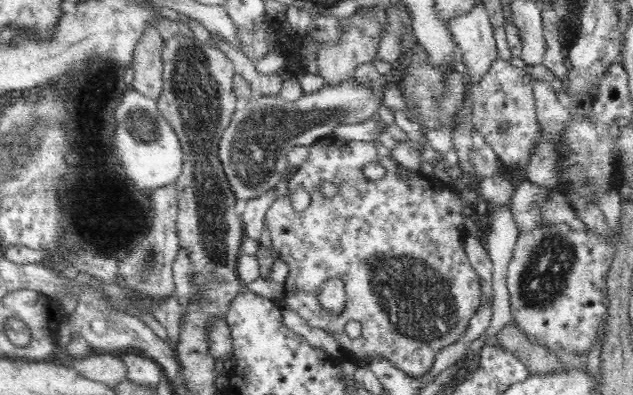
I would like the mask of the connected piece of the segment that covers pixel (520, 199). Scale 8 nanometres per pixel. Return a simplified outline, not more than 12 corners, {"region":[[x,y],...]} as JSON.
{"region":[[525,178],[511,198],[519,234],[573,223],[568,201]]}

